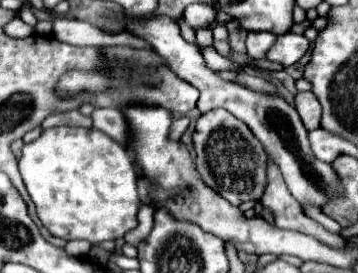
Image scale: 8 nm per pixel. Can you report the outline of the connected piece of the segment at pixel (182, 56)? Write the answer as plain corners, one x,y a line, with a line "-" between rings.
154,16
150,18
150,22
142,22
142,26
130,26
130,22
124,22
124,28
130,30
132,34
144,38
146,42
152,44
152,48
166,58
168,66
186,82
190,82
194,88
198,88
200,98
196,108
200,110
200,114
206,114
214,108
226,108
228,112
232,112
236,118
240,118
252,132
254,136
264,144
264,150
274,158
274,162
278,164
280,172
284,174
286,186
292,192
292,196
304,204
316,204
322,206
330,194
340,192
338,186
338,178
332,170
330,164
318,162
310,150
310,142
308,142
308,132
296,112
294,106
290,106
282,96
278,98
270,98
268,94
252,94
252,90
246,90
244,86
238,86
234,82
222,80
218,78
210,68
206,68
206,64
202,62
202,54
198,46
188,44
182,36
180,36
180,28
178,22
168,18
168,16

